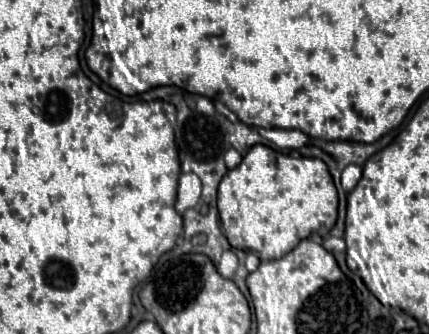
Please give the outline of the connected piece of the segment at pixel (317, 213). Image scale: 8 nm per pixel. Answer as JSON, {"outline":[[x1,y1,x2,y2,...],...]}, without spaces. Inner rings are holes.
{"outline":[[254,144,242,162,222,178,218,214,232,248,252,250,264,262,282,258,312,232,326,236,338,218,338,194,324,160,292,158,266,144]]}

